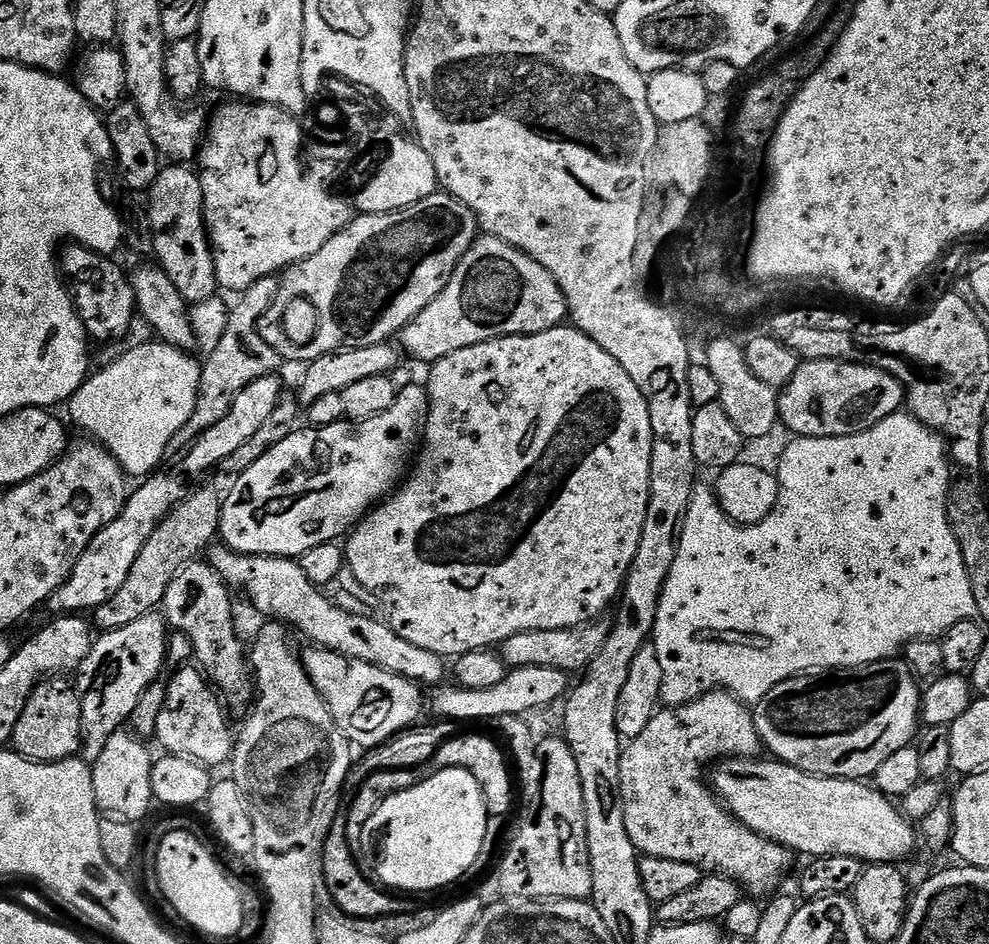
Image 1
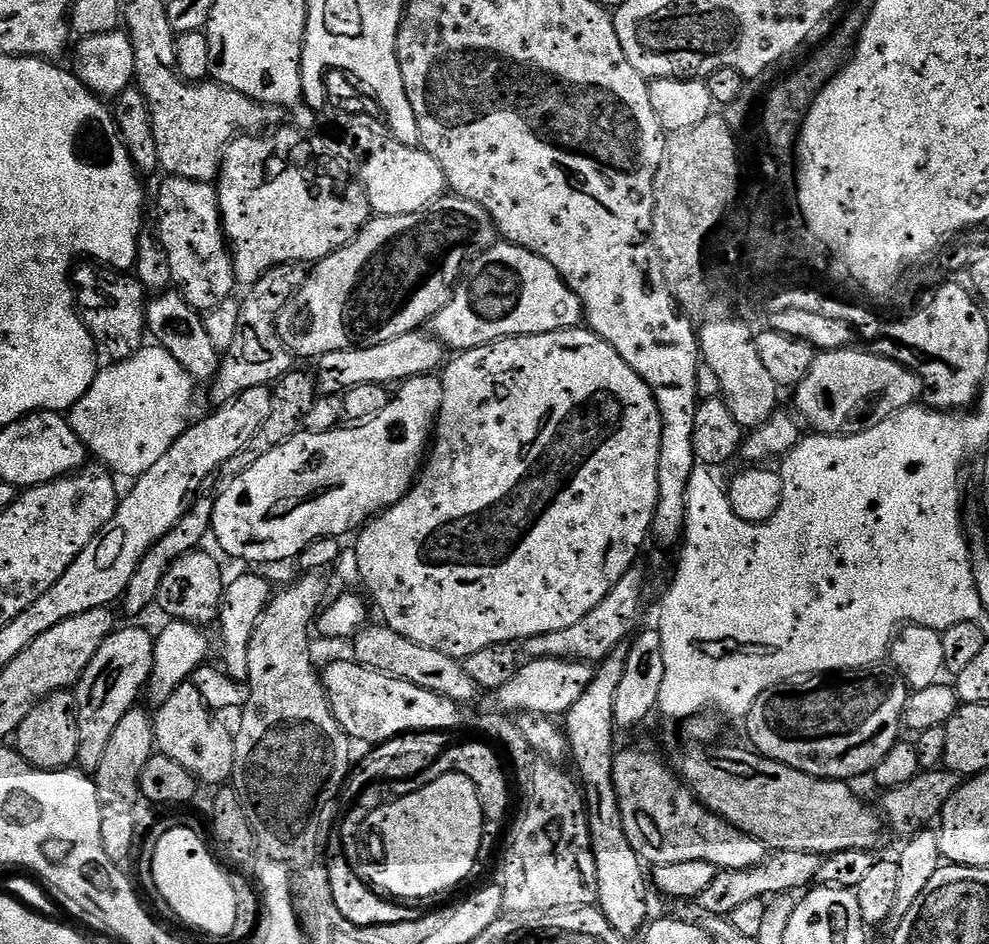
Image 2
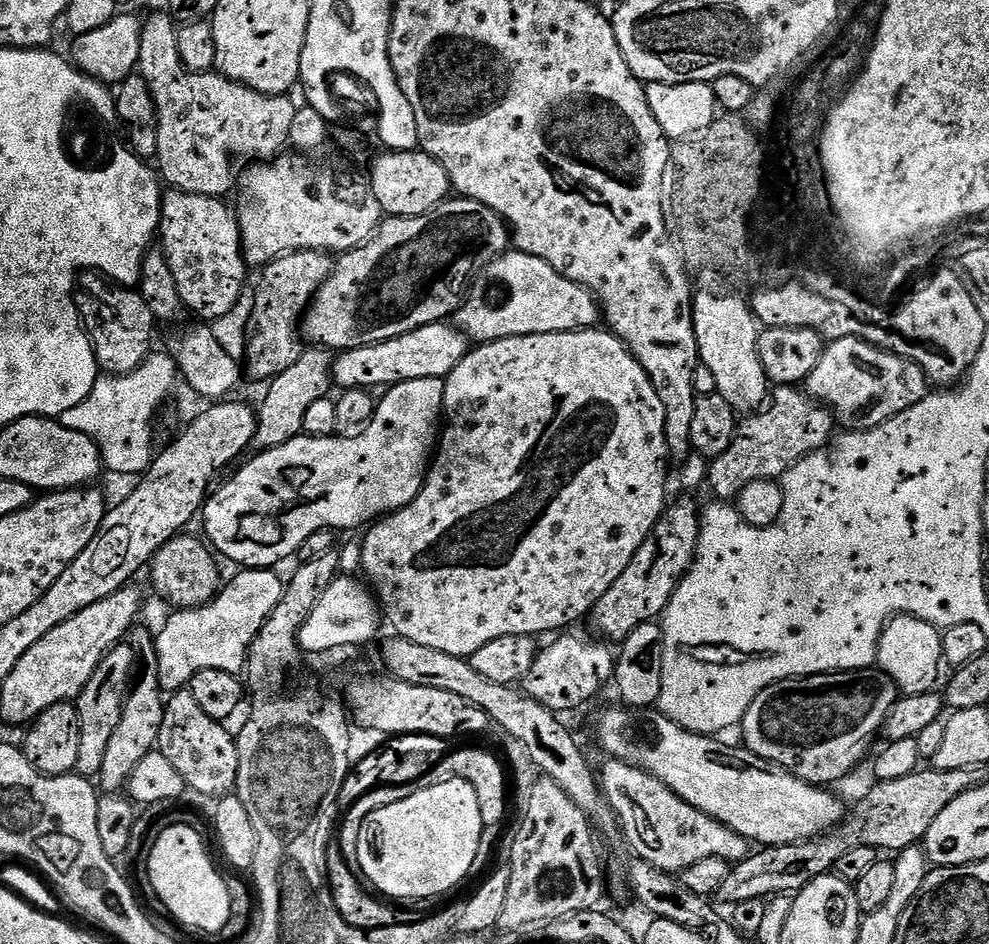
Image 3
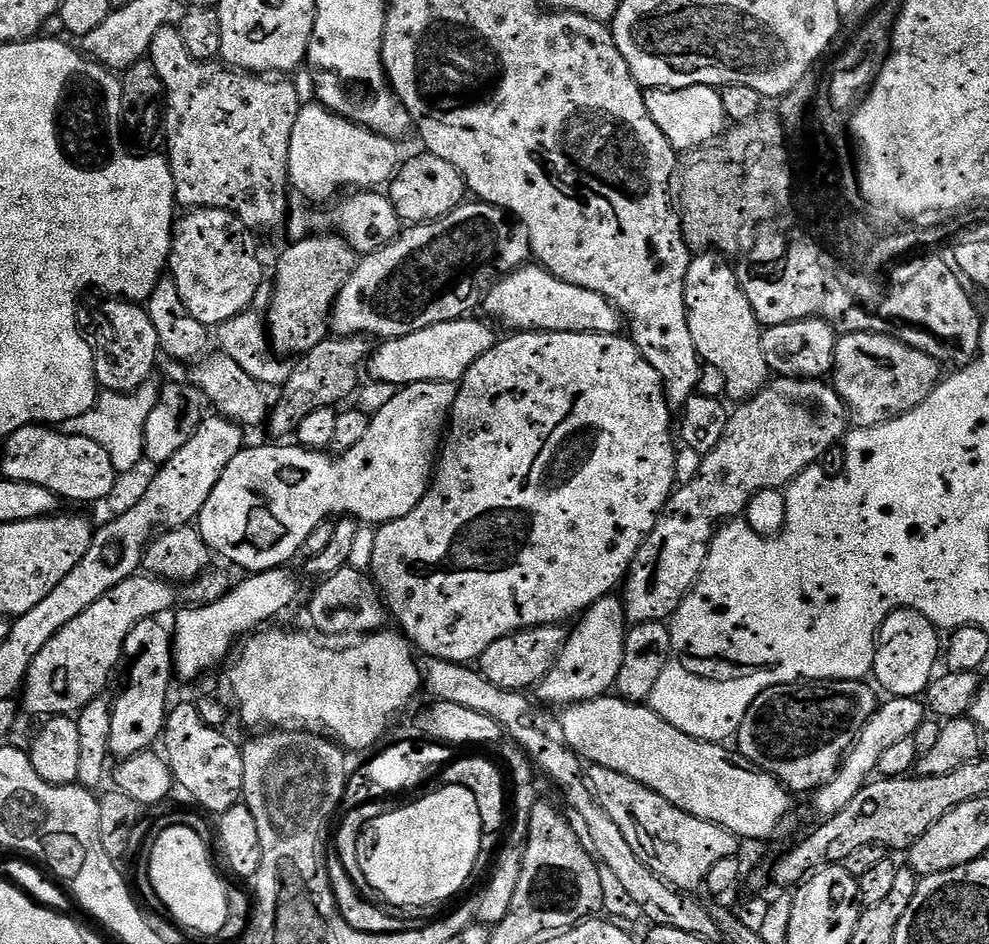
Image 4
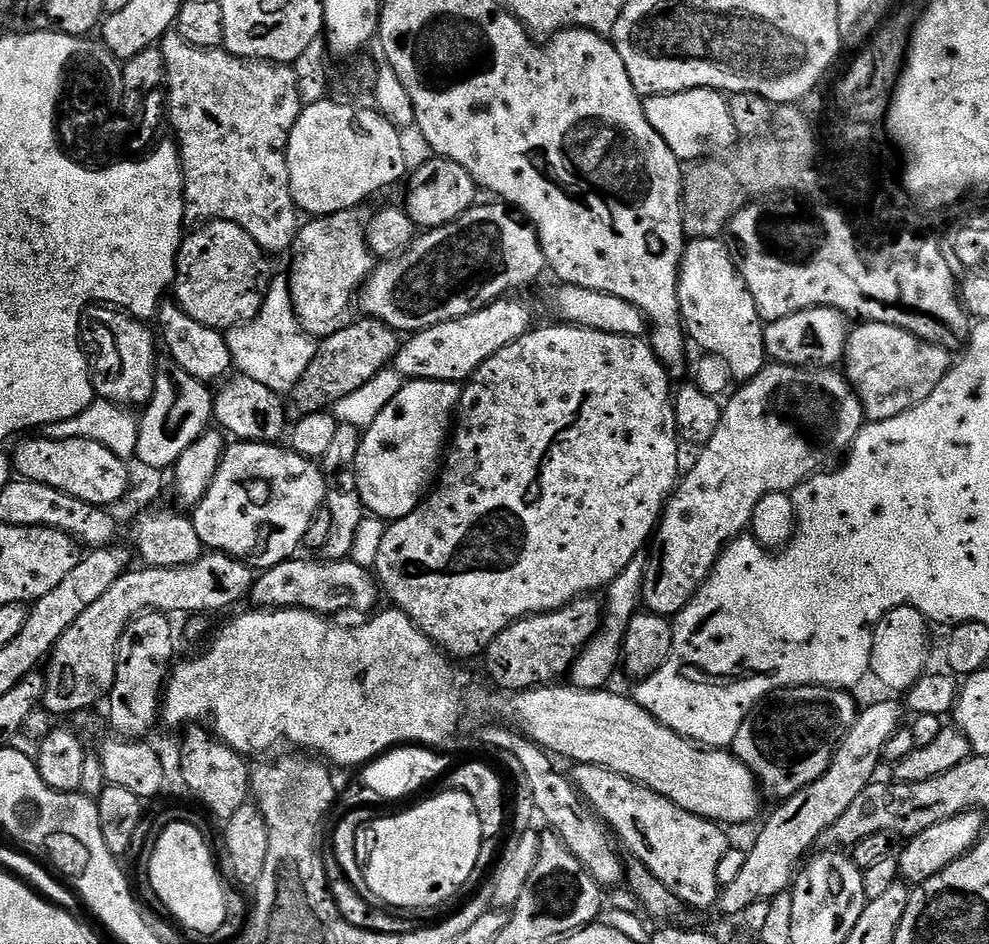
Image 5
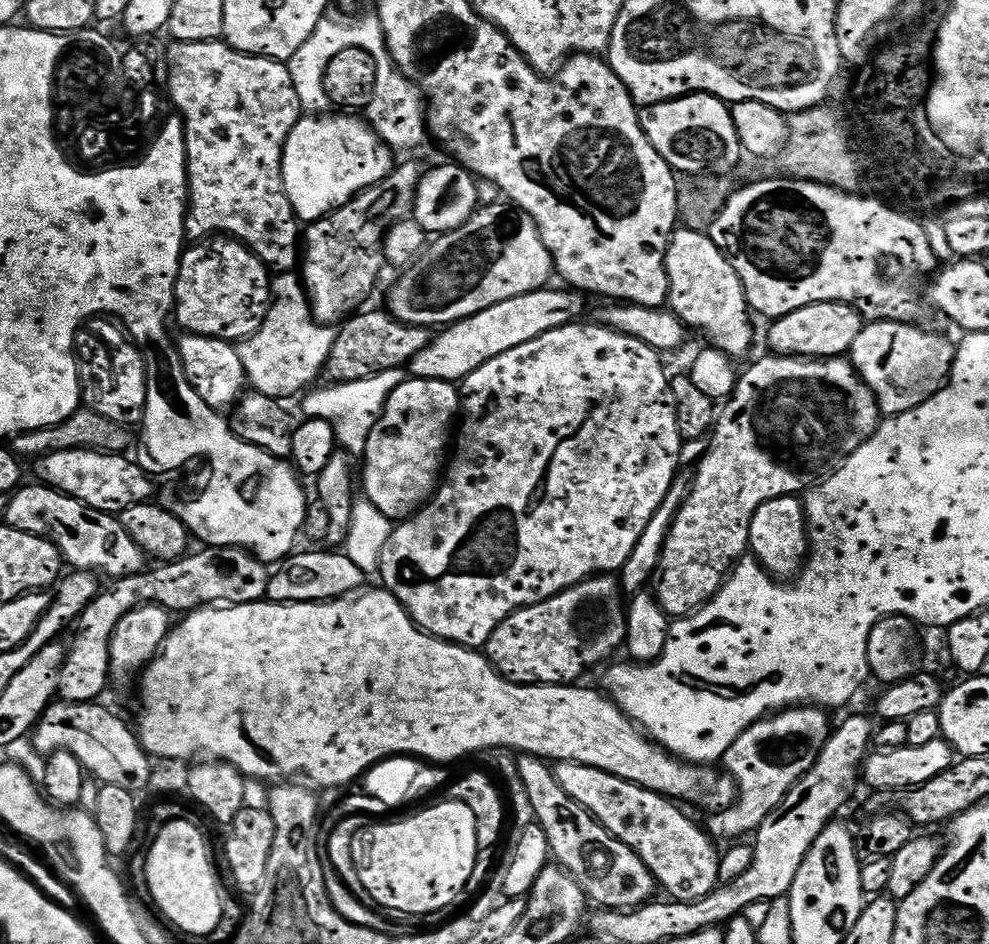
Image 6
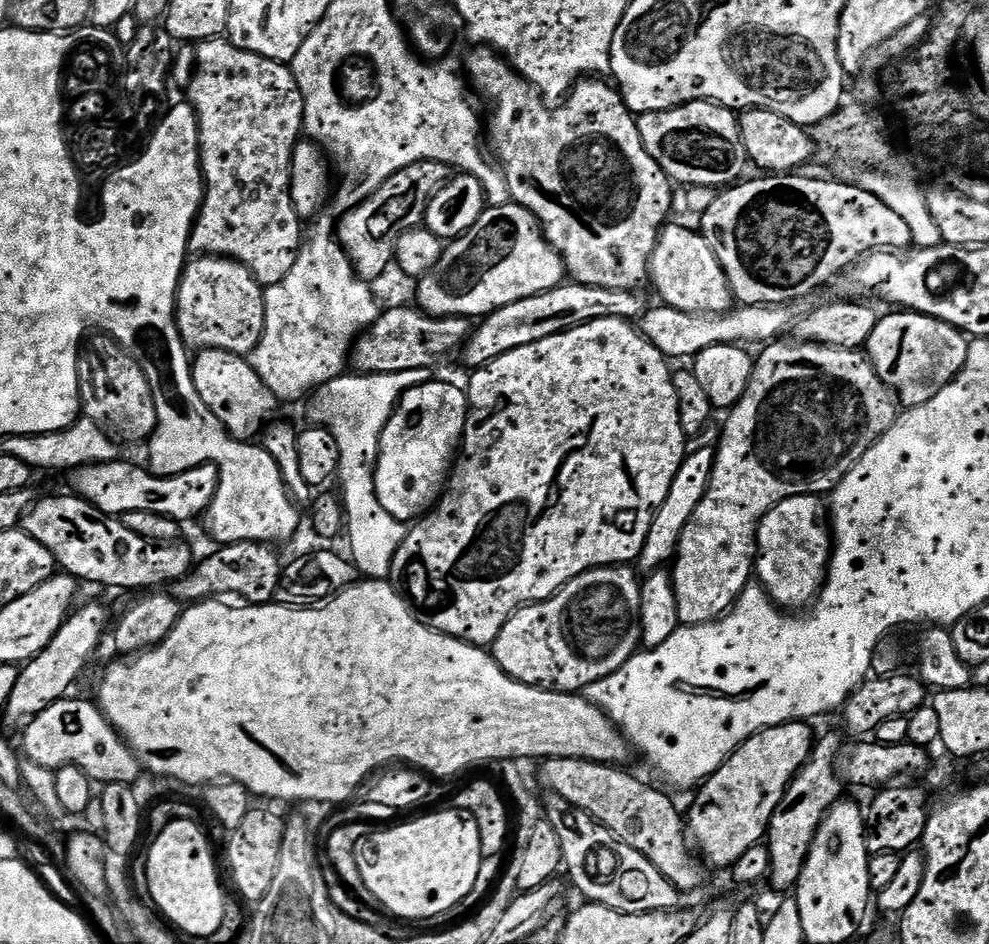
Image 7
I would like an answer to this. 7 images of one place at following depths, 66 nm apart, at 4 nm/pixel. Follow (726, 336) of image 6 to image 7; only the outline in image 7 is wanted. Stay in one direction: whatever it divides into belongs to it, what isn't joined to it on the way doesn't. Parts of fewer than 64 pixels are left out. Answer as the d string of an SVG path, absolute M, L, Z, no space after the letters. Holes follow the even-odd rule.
M669 223L660 233L660 241L652 255L650 282L663 303L674 310L687 312L731 312L734 307L732 287L716 257L716 251L699 231Z

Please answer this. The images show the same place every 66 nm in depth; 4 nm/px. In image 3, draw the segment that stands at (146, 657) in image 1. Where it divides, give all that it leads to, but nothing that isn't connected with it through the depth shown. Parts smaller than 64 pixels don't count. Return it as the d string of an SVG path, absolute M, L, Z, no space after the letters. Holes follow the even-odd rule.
M121 642L115 648L111 648L102 658L98 670L94 672L94 678L90 680L76 704L80 723L76 772L85 778L99 777L102 762L106 758L108 743L122 718L122 710L124 703L128 700L128 693L134 687L134 677L137 675L136 660L138 661L138 652L131 643Z

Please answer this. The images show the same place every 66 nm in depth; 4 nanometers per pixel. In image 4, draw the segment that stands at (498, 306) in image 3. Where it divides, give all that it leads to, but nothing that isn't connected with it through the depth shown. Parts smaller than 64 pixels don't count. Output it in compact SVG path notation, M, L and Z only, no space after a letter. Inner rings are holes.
M539 266L516 268L509 276L499 277L484 293L482 312L485 312L485 317L493 316L488 317L493 321L501 320L509 324L512 330L593 332L603 336L618 336L622 332L620 312L605 296L570 282L562 282Z

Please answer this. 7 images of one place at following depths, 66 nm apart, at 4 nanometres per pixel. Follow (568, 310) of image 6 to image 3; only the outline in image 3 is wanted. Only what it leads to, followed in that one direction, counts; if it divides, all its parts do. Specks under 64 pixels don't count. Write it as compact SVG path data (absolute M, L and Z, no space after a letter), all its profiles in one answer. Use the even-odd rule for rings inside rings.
M448 322L422 326L413 332L390 338L386 342L350 348L334 360L334 380L341 389L387 389L394 384L418 378L447 378L470 351L470 341L459 328Z

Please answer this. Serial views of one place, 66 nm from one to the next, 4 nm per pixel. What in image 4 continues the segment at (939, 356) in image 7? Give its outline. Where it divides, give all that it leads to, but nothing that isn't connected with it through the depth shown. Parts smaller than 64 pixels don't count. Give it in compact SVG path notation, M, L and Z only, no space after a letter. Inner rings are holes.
M849 332L836 341L834 387L848 405L850 420L857 428L869 428L914 410L942 379L939 360L914 350L909 344L880 332Z

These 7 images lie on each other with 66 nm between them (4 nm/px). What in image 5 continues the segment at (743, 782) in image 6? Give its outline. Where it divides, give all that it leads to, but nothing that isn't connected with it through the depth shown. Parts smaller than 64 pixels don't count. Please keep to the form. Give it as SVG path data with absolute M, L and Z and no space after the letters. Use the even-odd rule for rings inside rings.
M817 684L775 693L774 698L761 703L745 718L730 751L753 772L767 795L769 792L783 802L822 778L830 766L832 753L858 715L852 695L843 688L823 688Z

